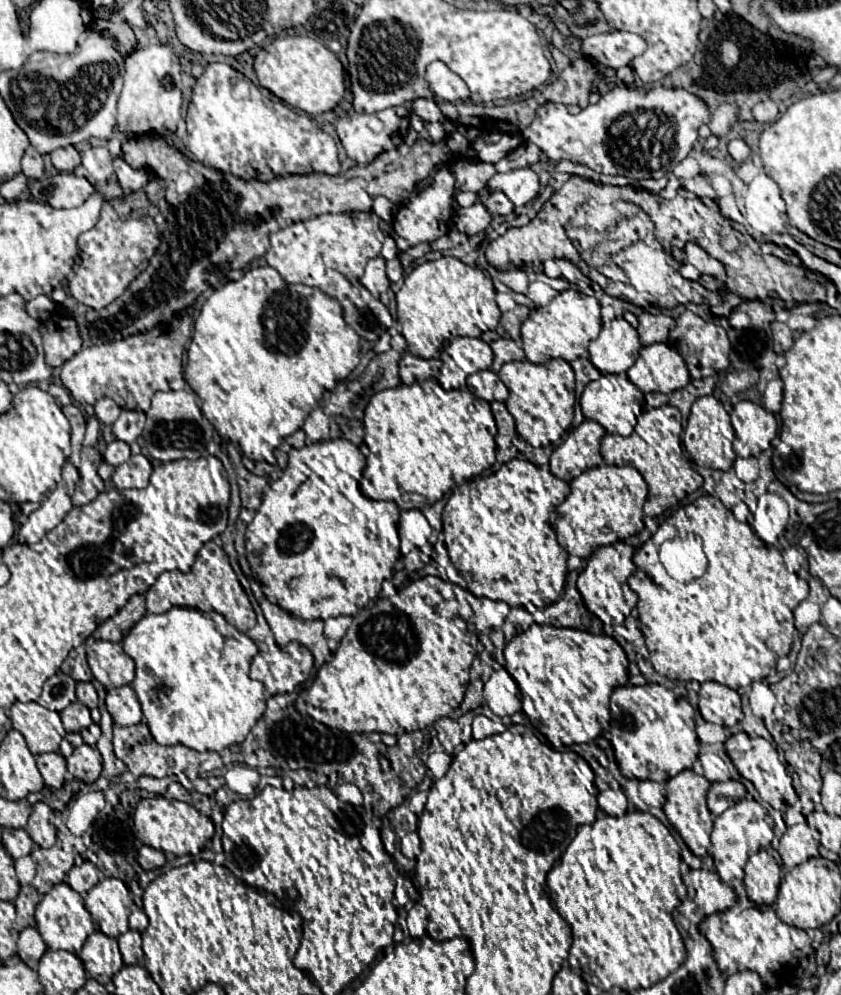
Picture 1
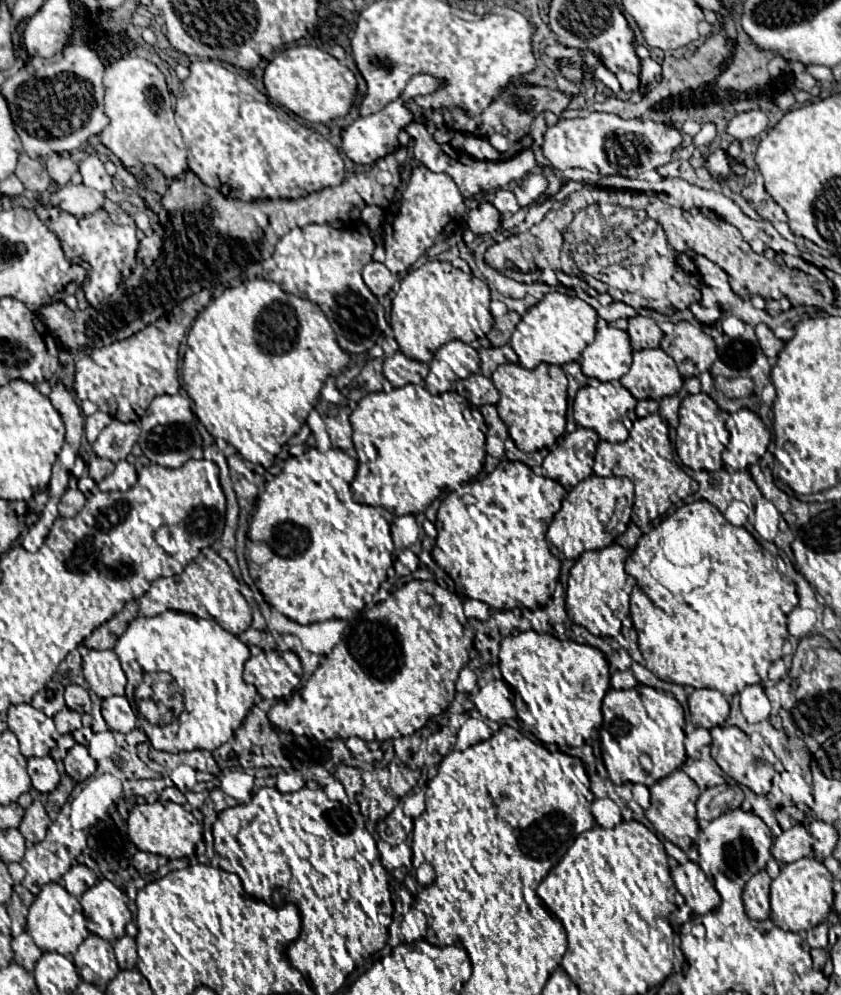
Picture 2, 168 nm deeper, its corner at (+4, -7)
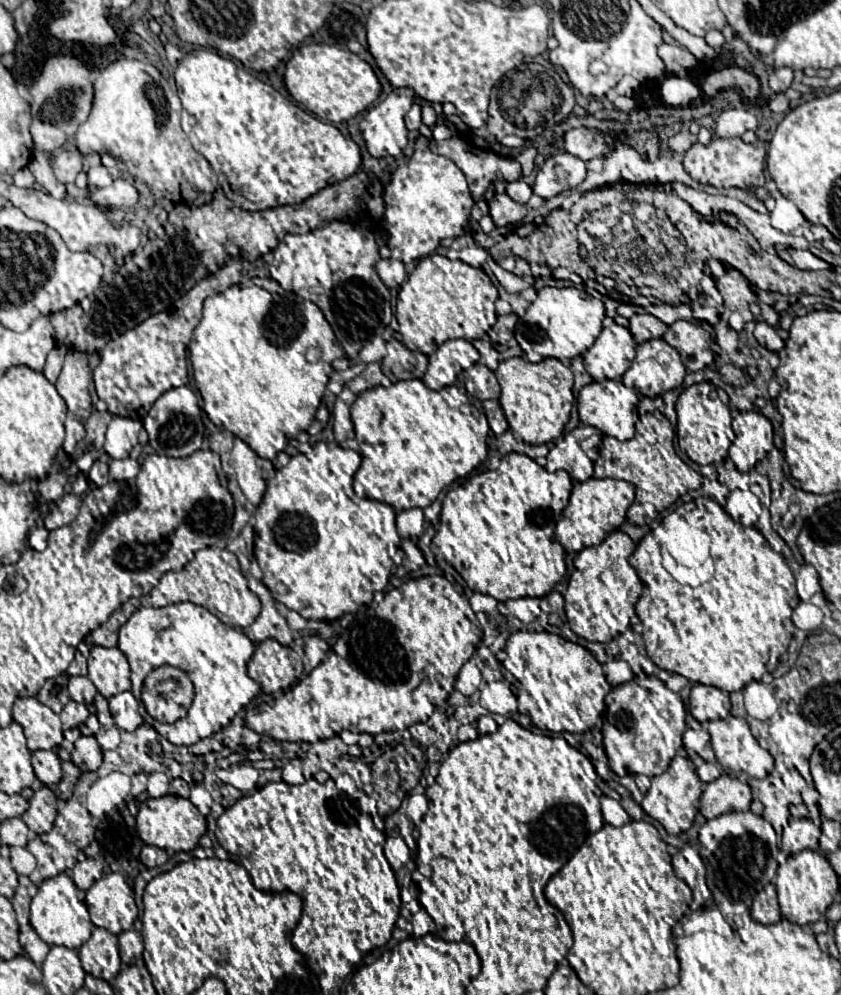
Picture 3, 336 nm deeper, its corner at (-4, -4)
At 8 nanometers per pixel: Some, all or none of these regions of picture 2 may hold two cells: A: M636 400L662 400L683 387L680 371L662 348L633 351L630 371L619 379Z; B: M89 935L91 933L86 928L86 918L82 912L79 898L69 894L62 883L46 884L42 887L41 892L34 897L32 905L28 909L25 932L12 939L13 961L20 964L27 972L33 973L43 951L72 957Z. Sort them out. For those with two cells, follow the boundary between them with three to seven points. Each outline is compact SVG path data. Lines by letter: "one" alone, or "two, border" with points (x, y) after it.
A: one
B: two, border (25, 932), (33, 941), (42, 951)

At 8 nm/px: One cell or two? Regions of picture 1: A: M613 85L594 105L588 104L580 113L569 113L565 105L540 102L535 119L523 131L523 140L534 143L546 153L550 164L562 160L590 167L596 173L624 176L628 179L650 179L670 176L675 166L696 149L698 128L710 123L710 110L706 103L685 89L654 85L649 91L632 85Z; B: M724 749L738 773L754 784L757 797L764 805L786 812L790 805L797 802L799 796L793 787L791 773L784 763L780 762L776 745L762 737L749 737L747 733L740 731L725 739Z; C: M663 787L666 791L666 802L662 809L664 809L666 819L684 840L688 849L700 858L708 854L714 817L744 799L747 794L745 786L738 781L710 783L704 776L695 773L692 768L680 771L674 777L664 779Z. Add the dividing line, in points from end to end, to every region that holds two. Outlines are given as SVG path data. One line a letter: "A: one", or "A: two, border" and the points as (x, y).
A: one
B: one
C: two, border (711, 783), (706, 791), (706, 805), (709, 812), (714, 816)

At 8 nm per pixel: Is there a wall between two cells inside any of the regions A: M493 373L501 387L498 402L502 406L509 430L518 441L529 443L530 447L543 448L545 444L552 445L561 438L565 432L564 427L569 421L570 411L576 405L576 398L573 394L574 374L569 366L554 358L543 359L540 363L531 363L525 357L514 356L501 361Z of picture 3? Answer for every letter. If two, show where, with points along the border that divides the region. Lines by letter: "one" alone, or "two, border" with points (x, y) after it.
A: one

